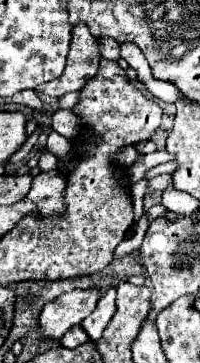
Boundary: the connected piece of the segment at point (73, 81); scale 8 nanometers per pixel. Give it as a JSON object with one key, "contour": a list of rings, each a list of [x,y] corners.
{"contour":[[[76,25],[72,31],[72,43],[64,73],[54,81],[38,85],[36,91],[50,97],[62,97],[70,91],[82,91],[84,85],[92,77],[96,77],[100,59],[102,55],[100,55],[98,39],[92,37],[86,25]]]}

